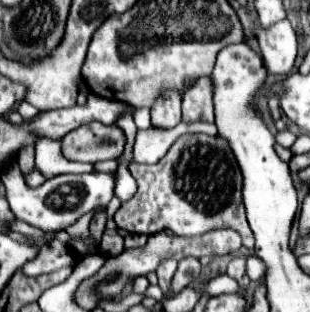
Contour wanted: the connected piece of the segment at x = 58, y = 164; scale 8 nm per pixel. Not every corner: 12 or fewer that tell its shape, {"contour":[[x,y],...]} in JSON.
{"contour":[[39,139],[35,169],[51,179],[59,173],[93,172],[91,163],[69,161],[61,143]]}

